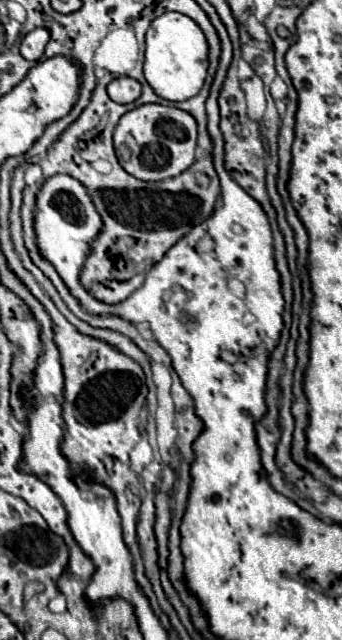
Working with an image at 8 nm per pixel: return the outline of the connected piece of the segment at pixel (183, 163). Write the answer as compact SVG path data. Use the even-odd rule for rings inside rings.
M139 105L133 111L127 111L113 135L117 153L131 153L121 165L127 173L141 181L161 181L177 177L195 163L197 147L197 121L187 113L171 105Z

